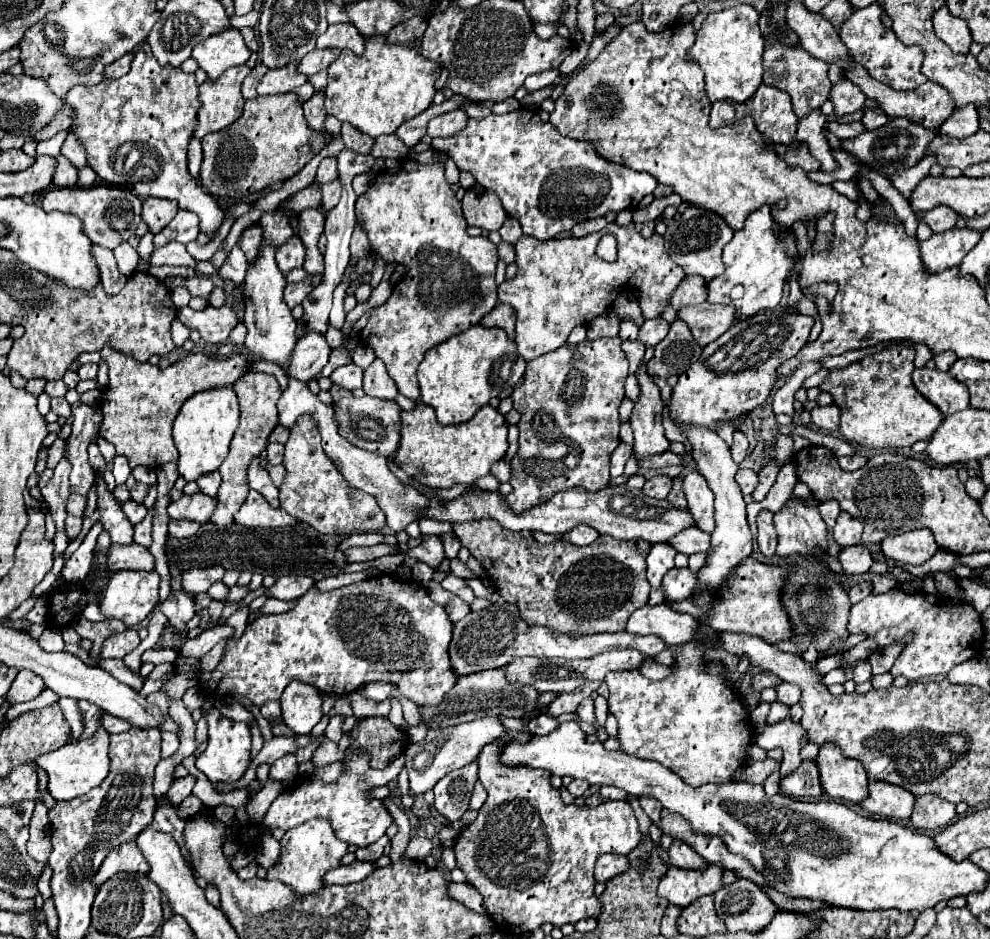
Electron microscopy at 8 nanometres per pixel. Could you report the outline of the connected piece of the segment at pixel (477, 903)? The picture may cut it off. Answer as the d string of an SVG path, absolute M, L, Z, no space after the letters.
M450 883L448 885L448 893L450 893L452 899L460 901L468 909L472 909L474 913L486 915L486 909L484 909L484 903L482 903L480 893L474 887L470 887L468 883Z

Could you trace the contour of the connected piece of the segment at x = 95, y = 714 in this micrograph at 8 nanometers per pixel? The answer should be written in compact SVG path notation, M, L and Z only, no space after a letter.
M80 701L80 711L82 711L82 717L84 717L84 733L82 733L82 737L90 737L90 735L94 735L94 731L98 727L102 727L104 713L96 705L86 703L86 701Z

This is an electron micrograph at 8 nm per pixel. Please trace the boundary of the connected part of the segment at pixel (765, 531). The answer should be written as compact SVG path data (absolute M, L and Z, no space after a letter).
M762 511L758 515L758 549L766 559L770 559L776 553L776 545L778 545L778 535L774 531L772 513Z

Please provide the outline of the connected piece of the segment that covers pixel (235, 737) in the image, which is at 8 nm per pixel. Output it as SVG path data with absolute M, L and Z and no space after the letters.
M216 707L208 711L208 749L196 759L196 767L208 777L208 781L218 789L218 783L236 783L250 765L250 727L246 723L236 723L218 713Z

